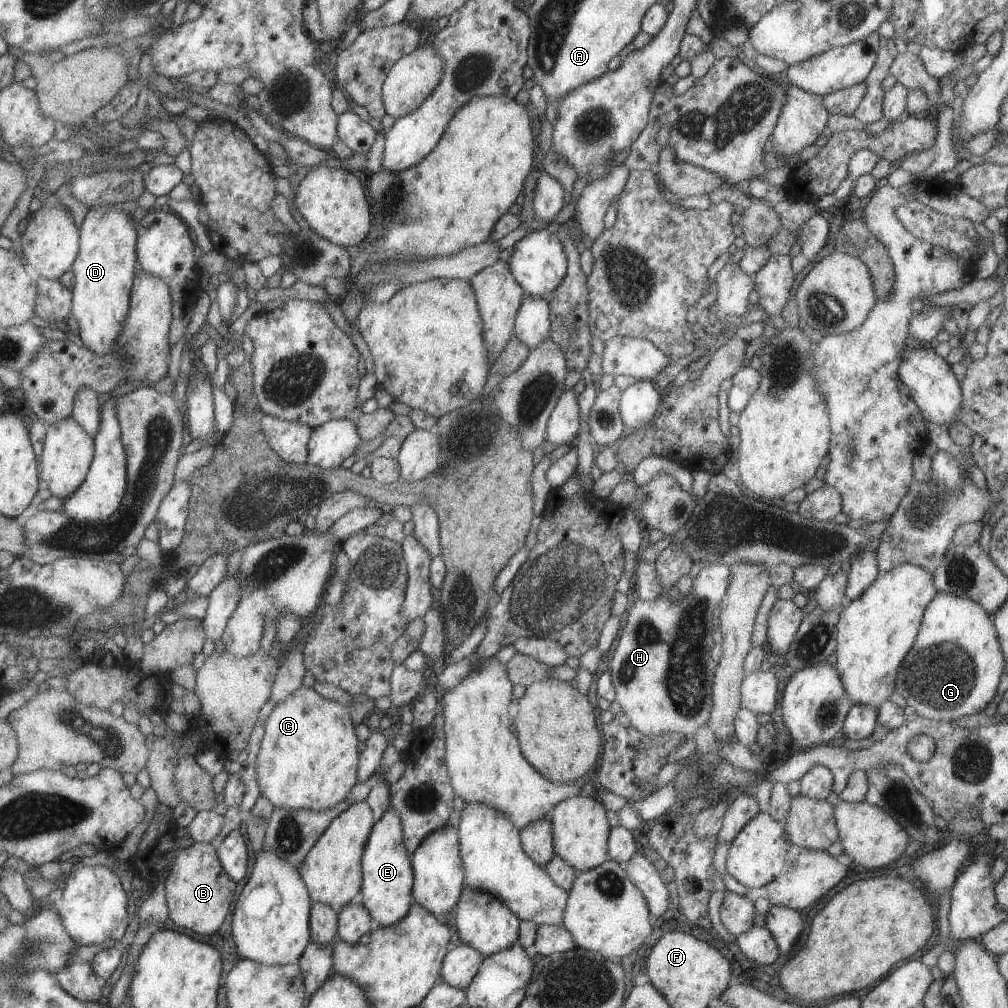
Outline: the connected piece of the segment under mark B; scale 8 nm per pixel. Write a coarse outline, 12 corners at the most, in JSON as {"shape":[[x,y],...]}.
{"shape":[[214,843],[180,849],[165,880],[169,918],[220,928],[238,883]]}

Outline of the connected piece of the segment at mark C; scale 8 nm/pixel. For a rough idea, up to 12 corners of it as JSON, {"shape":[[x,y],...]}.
{"shape":[[304,685],[276,703],[261,796],[316,812],[357,783],[346,705]]}

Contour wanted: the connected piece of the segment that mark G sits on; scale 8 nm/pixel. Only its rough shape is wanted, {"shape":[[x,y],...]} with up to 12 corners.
{"shape":[[939,592],[898,669],[920,717],[983,713],[1005,656],[990,613]]}

